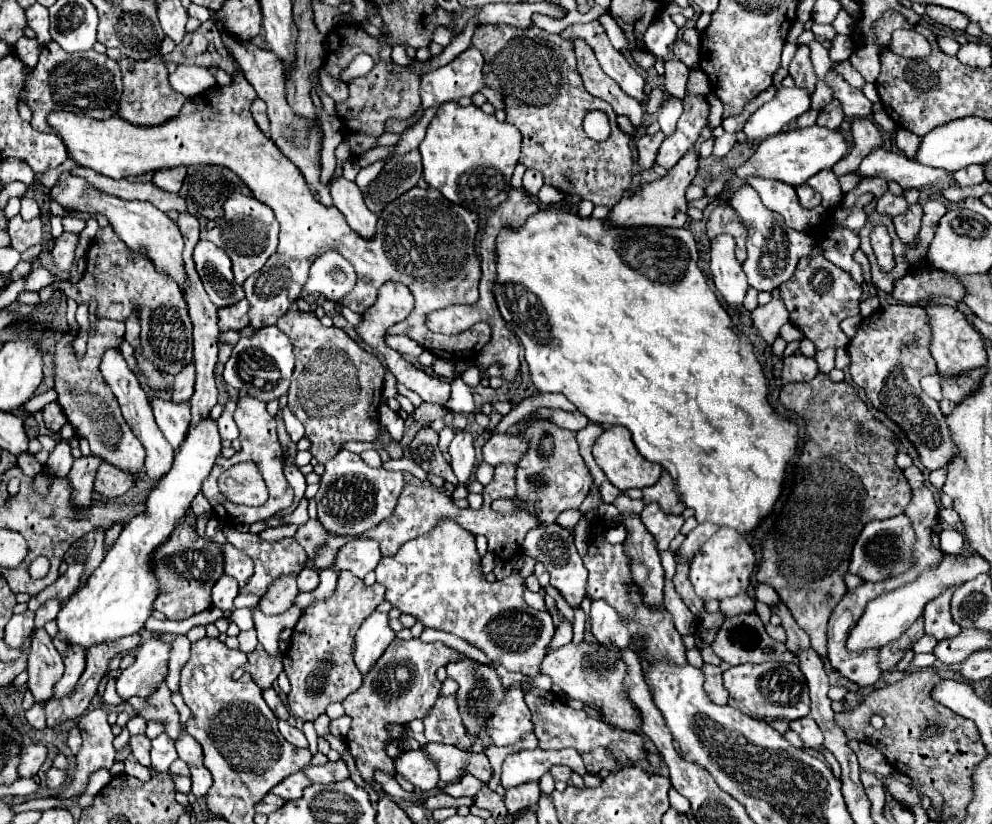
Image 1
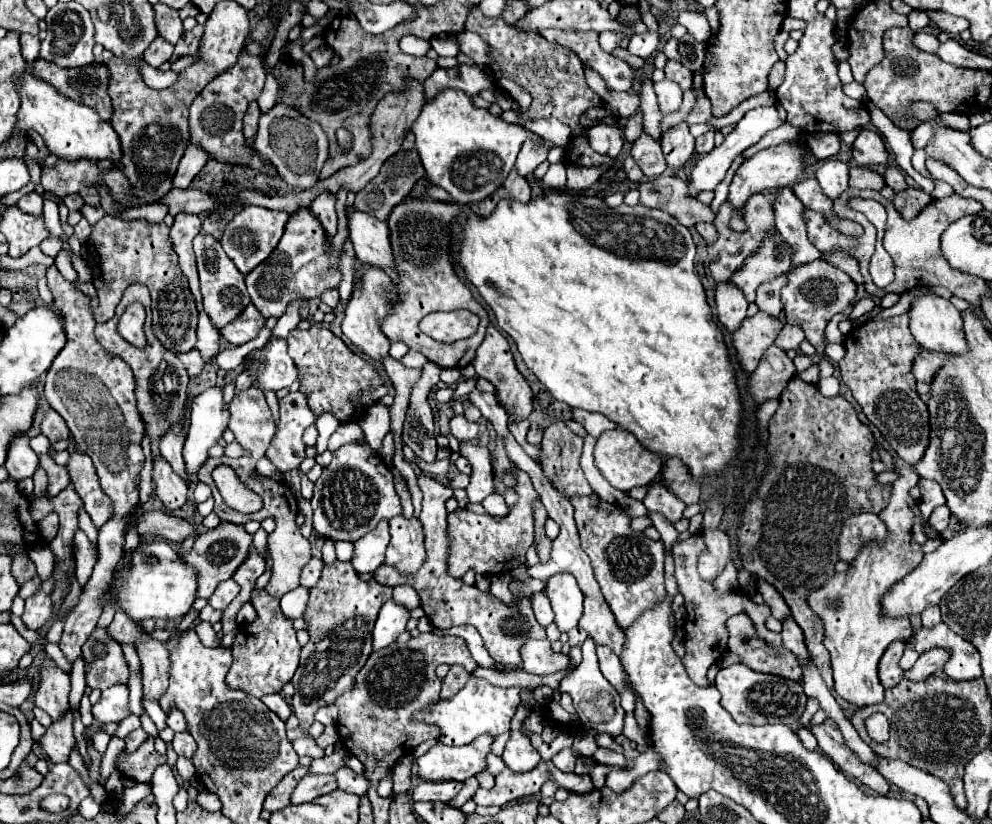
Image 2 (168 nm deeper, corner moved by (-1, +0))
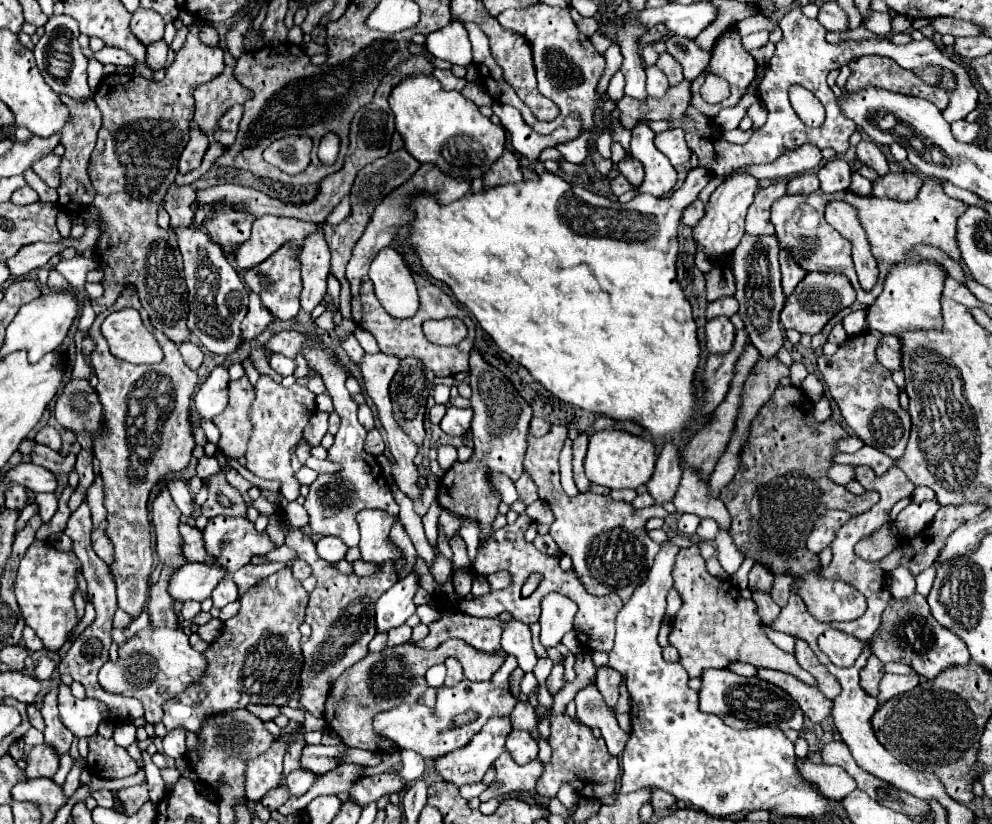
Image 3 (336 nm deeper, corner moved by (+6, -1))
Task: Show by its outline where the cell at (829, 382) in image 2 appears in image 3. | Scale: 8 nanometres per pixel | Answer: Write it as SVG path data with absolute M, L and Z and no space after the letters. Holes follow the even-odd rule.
M822 396L816 404L814 404L814 412L816 412L816 420L826 420L830 416L830 402L826 396Z

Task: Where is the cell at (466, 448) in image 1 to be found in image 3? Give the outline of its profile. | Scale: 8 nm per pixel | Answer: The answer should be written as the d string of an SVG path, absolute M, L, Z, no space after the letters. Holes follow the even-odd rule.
M450 406L440 422L440 428L448 434L448 436L464 436L470 430L470 422L472 422L472 410L470 408L456 408Z

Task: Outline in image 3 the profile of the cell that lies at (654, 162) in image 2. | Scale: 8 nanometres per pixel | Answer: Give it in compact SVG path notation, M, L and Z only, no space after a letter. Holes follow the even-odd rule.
M626 154L626 156L618 162L618 170L634 184L634 188L640 186L642 180L644 180L644 166L642 166L642 162L636 160L636 158L630 156L630 154Z

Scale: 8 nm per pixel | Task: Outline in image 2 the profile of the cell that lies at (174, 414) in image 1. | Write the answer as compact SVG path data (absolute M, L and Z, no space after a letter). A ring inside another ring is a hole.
M175 425L169 429L169 433L161 439L159 443L159 451L163 455L163 459L167 459L167 463L171 463L173 471L177 471L181 475L183 481L191 483L191 479L187 479L187 473L183 471L185 463L183 463L183 439L185 439L185 427L183 425Z

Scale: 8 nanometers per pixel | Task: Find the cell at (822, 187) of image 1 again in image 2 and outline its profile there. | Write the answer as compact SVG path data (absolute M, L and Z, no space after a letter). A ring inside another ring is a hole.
M829 159L817 169L817 181L829 199L837 199L849 185L849 165L845 161Z

